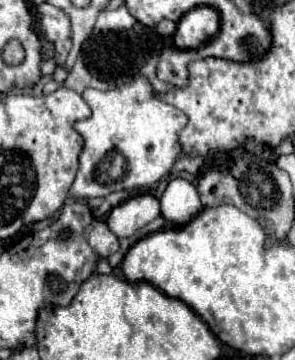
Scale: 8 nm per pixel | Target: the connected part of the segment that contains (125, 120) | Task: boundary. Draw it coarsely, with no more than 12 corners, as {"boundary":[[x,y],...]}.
{"boundary":[[146,76],[82,98],[72,198],[158,182],[188,124]]}

